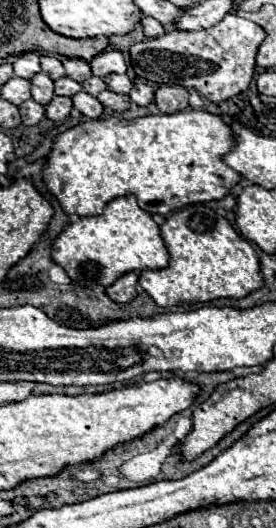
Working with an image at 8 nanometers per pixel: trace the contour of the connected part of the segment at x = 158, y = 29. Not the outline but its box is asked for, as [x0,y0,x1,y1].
[141,16,165,38]

